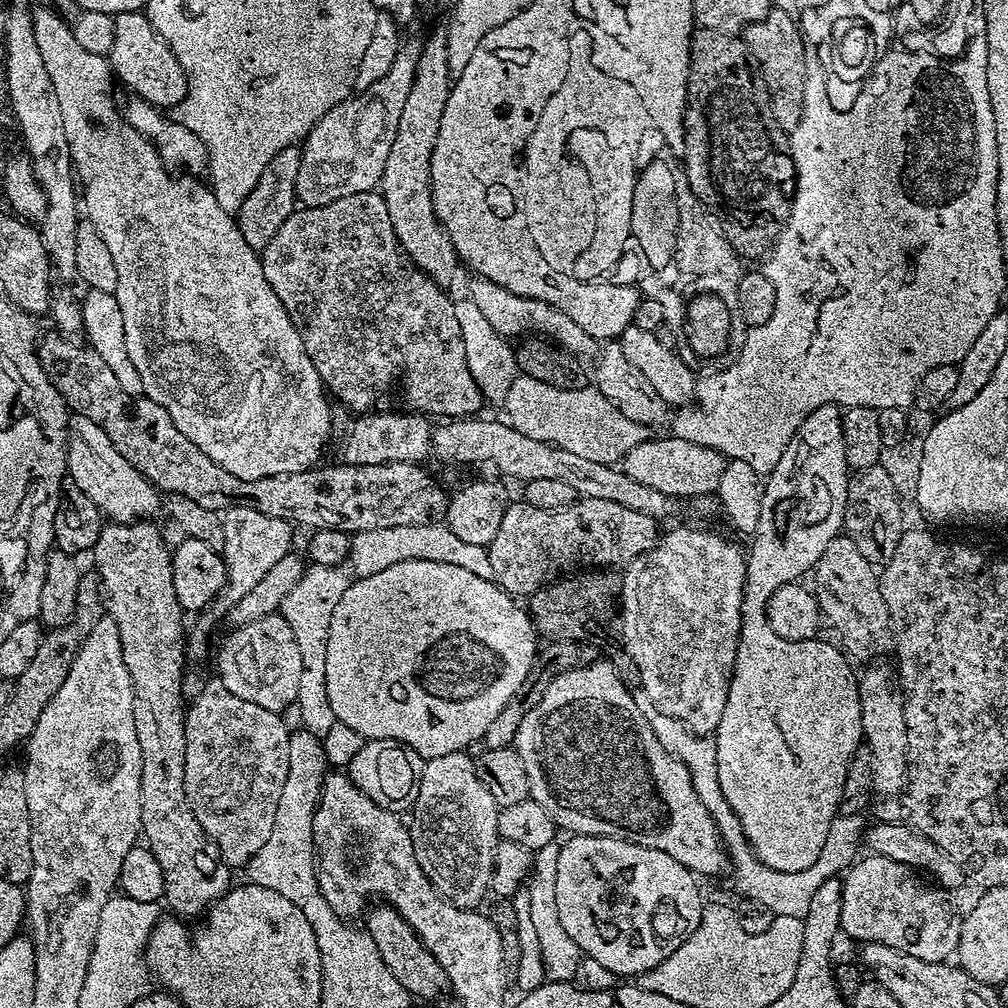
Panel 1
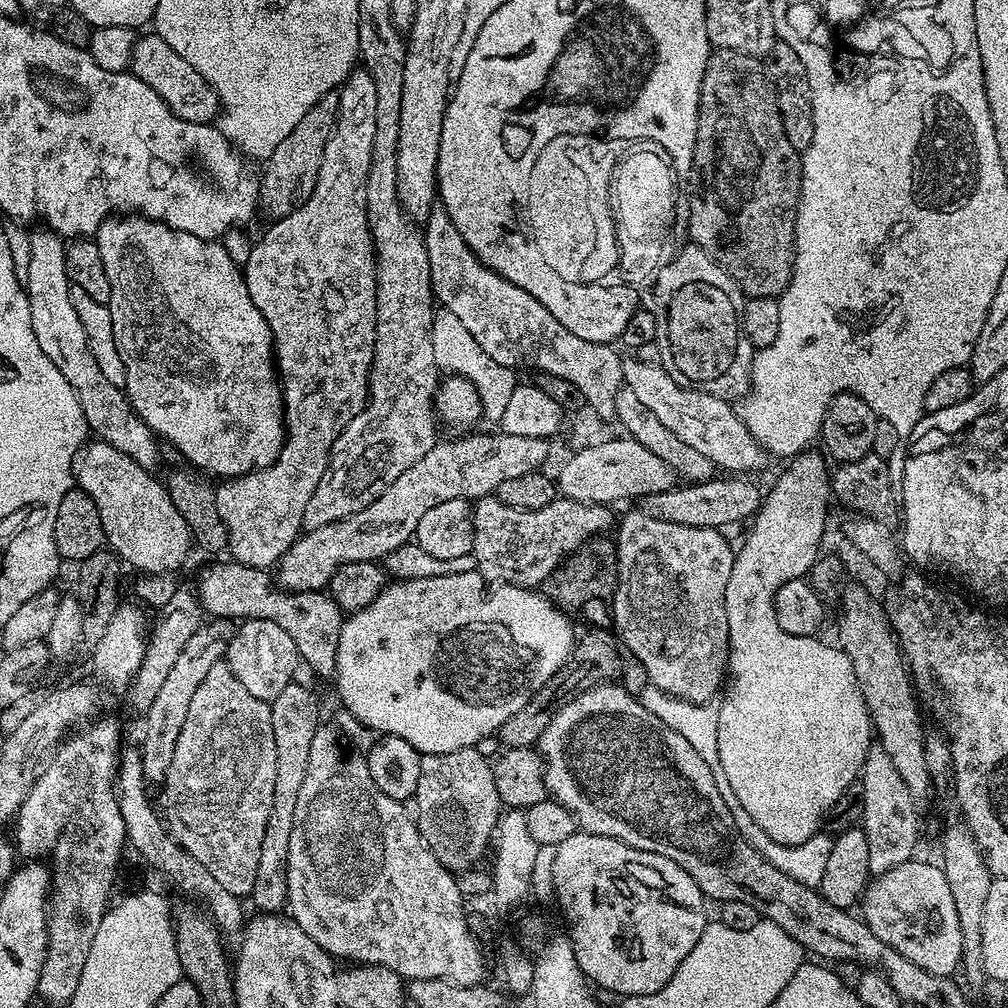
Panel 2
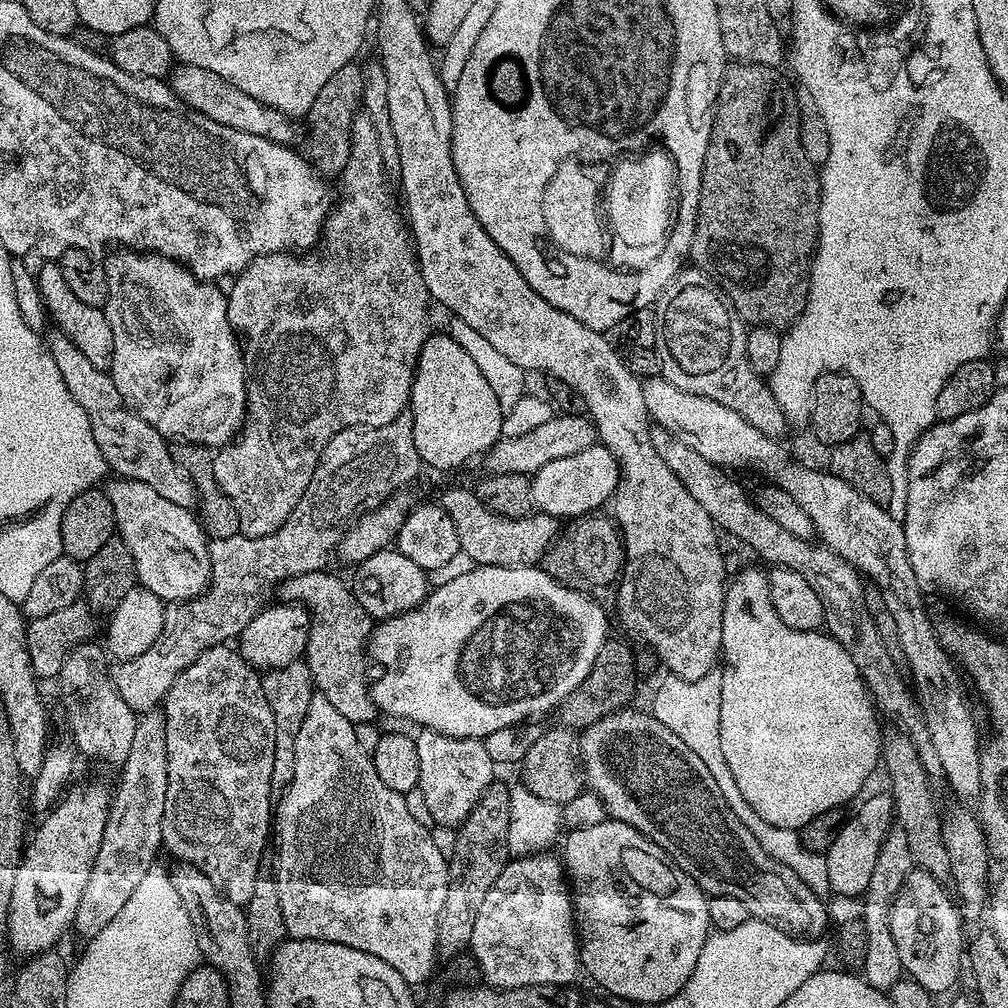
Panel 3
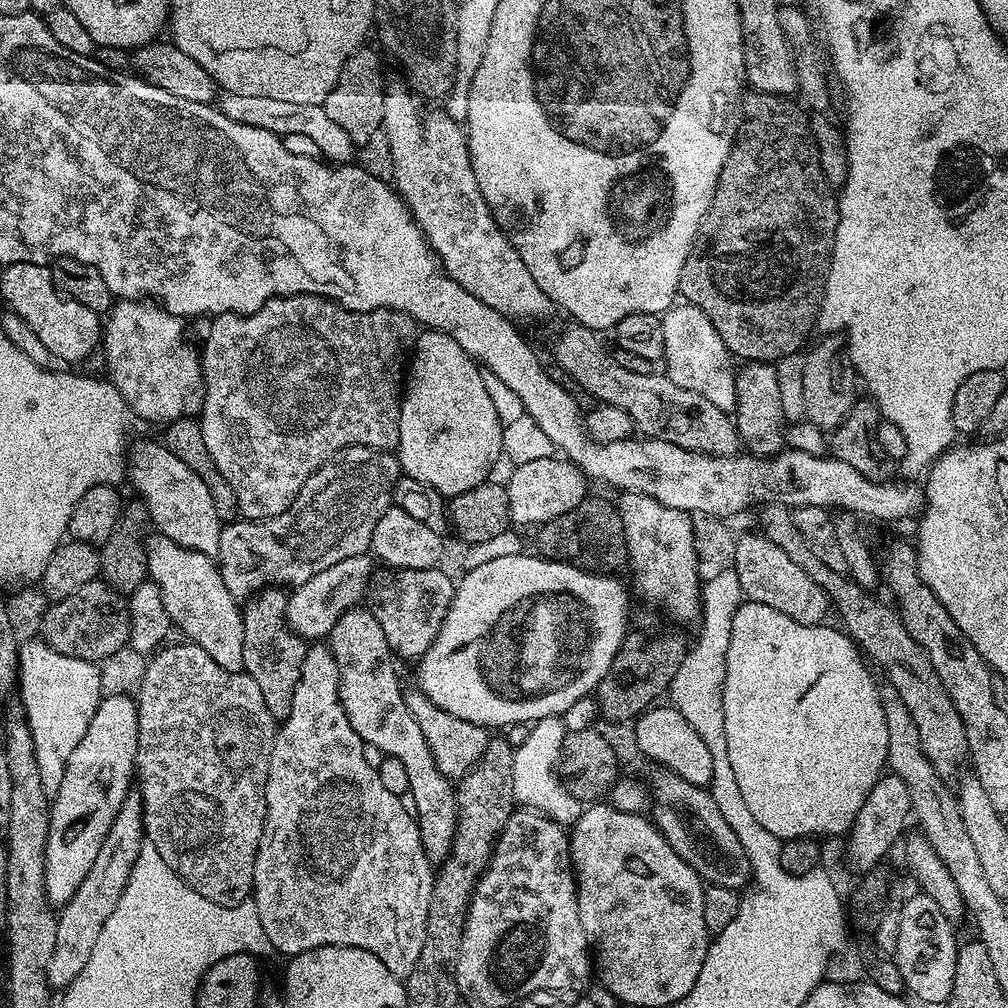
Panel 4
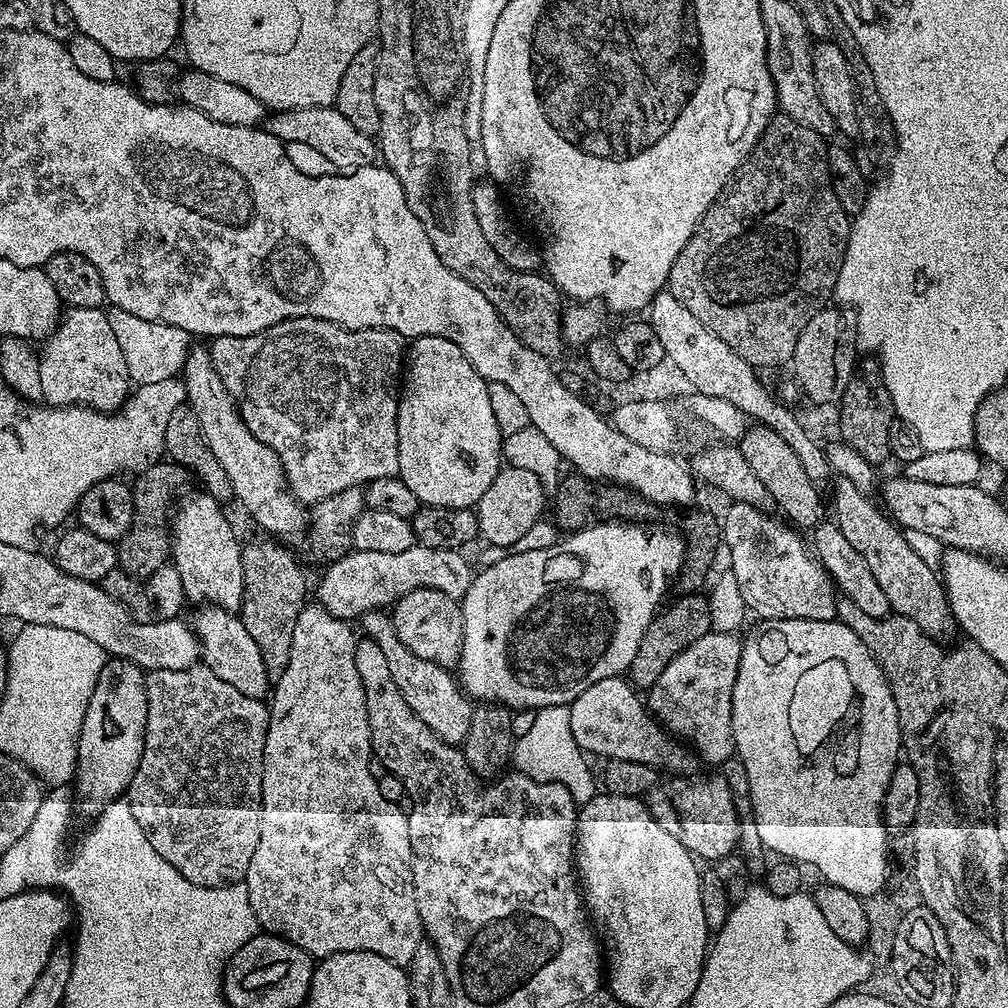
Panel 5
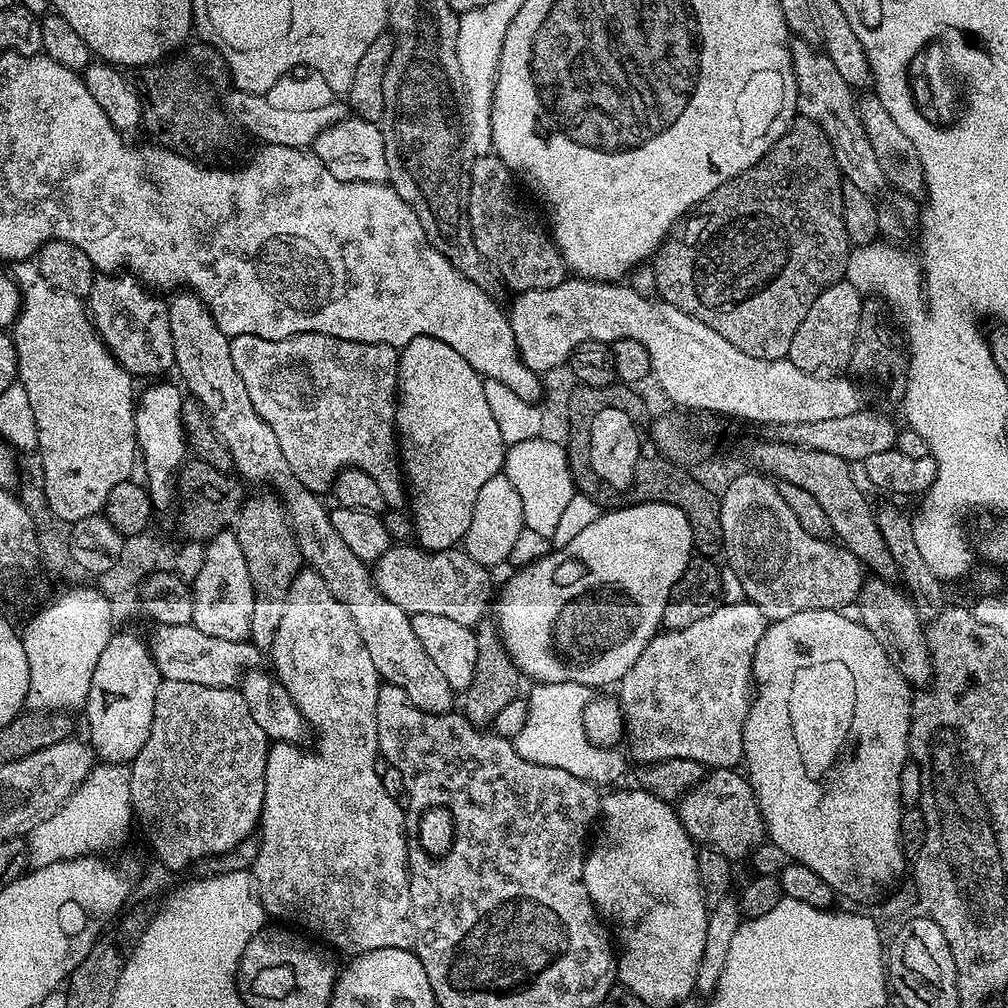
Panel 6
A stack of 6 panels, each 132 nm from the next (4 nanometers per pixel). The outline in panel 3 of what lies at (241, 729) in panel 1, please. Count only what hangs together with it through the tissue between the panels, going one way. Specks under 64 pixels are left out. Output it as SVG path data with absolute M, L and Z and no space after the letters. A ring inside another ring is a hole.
M219 644L213 648L207 648L201 656L199 656L194 663L190 666L186 666L186 670L182 670L182 674L178 674L178 678L170 686L170 690L164 695L162 701L162 715L164 717L164 725L166 726L166 758L168 759L168 781L166 782L166 800L164 806L164 813L162 814L162 844L172 856L177 856L177 861L187 861L191 867L197 868L202 875L205 875L209 879L209 882L220 892L221 896L224 896L230 902L246 906L250 902L250 894L254 894L254 882L257 877L262 874L262 868L260 868L260 858L264 854L264 842L269 841L270 838L270 823L274 818L274 789L272 787L272 775L274 774L274 746L276 745L276 727L274 726L274 714L270 714L270 706L266 702L266 694L262 690L260 681L262 679L261 673L250 667L246 661L242 659L239 651L235 647L229 646L228 644Z

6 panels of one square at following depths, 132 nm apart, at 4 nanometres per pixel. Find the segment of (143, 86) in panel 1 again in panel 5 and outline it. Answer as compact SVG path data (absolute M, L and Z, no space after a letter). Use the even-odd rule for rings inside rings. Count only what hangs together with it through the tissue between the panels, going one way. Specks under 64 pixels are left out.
M335 106L327 108L295 108L289 112L273 111L263 121L264 131L274 138L283 140L285 145L305 144L313 148L324 160L329 160L336 170L351 170L353 168L366 168L377 159L378 148L373 137L362 134L362 130L354 130L354 125Z

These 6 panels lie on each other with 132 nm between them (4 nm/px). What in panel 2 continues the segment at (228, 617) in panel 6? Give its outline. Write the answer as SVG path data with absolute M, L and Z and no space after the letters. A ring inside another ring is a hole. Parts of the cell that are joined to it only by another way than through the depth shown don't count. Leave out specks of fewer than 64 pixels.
M51 230L33 231L30 235L30 270L23 280L23 285L30 302L30 322L34 326L34 338L38 338L38 346L42 346L42 354L58 366L58 374L70 382L70 390L78 398L78 406L82 406L82 414L86 418L91 435L109 444L114 450L126 454L138 466L149 470L155 469L160 460L158 437L148 423L132 409L126 399L123 388L114 386L106 374L98 367L94 354L90 354L90 346L86 342L86 330L82 330L82 322L78 322L78 310L74 310L74 302L70 302L70 281L66 274L65 237Z

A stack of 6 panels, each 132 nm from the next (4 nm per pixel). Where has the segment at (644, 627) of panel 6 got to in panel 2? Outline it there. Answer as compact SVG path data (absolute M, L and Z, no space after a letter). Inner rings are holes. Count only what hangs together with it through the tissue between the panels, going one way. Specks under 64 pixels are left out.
M477 571L455 572L434 578L392 582L384 587L382 594L378 594L378 598L374 598L374 602L370 602L370 606L351 613L345 619L342 634L338 638L338 658L334 677L336 692L340 695L345 710L358 723L373 728L376 734L402 738L425 756L450 754L454 750L470 748L475 746L480 739L499 733L502 722L506 722L506 718L518 714L518 710L522 710L522 706L530 702L532 695L543 684L549 684L551 680L561 675L562 669L569 663L574 652L574 635L572 636L572 624L568 621L571 619L539 591L518 588L515 584L493 587L493 592L488 592L487 587L489 588L489 585L484 577Z

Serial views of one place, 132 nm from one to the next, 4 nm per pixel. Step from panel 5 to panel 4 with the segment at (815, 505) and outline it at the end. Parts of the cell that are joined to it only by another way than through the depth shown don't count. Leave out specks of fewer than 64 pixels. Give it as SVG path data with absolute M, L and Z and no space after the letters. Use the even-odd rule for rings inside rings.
M754 360L736 372L736 411L734 423L741 445L754 456L777 456L786 448L786 421L775 363Z

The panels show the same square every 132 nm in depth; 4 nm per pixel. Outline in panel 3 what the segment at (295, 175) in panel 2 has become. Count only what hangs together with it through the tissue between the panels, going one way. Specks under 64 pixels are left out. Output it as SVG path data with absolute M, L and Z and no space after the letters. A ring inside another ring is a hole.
M356 62L342 66L342 70L338 70L338 74L333 74L326 86L318 90L318 98L314 98L314 106L310 106L306 117L308 136L312 139L308 144L306 156L309 161L318 165L321 173L338 174L346 166L346 158L350 156L352 118L361 111L363 99L364 70Z

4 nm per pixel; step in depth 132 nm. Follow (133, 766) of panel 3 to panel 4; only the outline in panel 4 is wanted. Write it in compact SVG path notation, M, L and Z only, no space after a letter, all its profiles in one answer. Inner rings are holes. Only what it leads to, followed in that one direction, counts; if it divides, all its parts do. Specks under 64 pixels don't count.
M130 794L122 802L122 810L118 810L114 826L110 826L110 834L106 834L106 842L102 842L102 850L98 850L98 858L94 858L90 874L86 874L82 886L78 886L74 898L70 898L70 902L59 909L56 917L58 935L54 938L50 962L46 962L49 989L68 989L74 978L82 974L82 966L90 962L90 954L94 954L94 942L98 942L98 934L102 934L106 918L114 914L114 906L118 906L118 898L122 898L122 890L126 890L130 870L134 868L145 842L144 807L139 795Z

